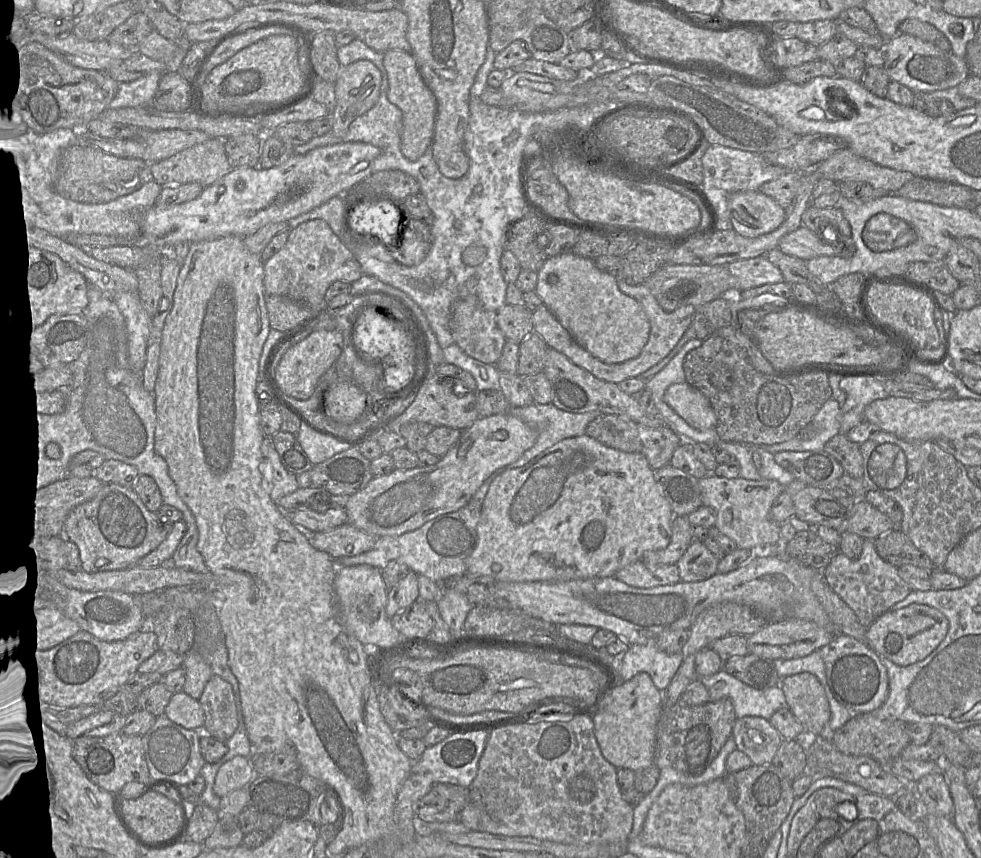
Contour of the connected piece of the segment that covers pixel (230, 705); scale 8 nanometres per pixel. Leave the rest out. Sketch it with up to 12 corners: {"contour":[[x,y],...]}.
{"contour":[[213,674],[199,702],[203,733],[227,742],[238,727],[232,686]]}

